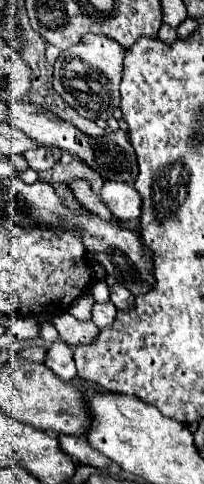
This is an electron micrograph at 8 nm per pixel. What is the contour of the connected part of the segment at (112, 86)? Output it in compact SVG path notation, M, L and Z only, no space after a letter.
M88 33L80 43L62 51L54 63L54 91L86 119L108 119L120 105L120 75L122 59L126 49L122 49L114 39L104 35Z

